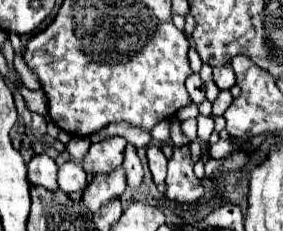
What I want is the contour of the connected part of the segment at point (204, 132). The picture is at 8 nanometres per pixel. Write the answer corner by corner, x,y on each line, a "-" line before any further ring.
197,116
197,122
199,122
199,130
197,130
197,136
211,136
211,132
213,132
213,126
215,126
215,122
213,122
213,116

